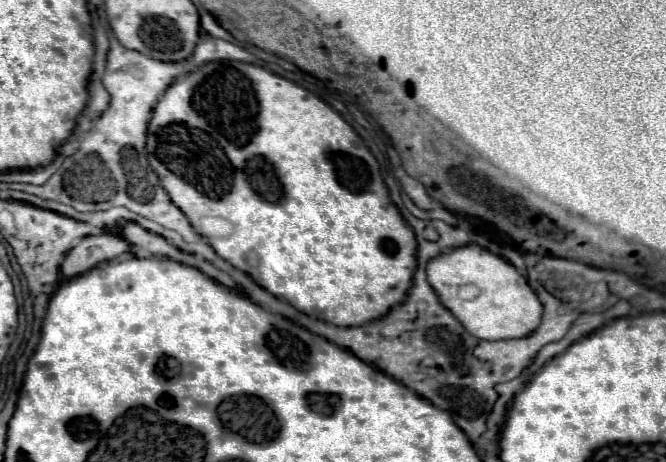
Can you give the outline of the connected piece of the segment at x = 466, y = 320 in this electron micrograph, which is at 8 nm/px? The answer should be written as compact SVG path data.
M478 244L452 248L428 260L426 276L440 302L462 322L462 326L482 340L524 338L538 328L542 304L528 286L526 278L500 256Z

